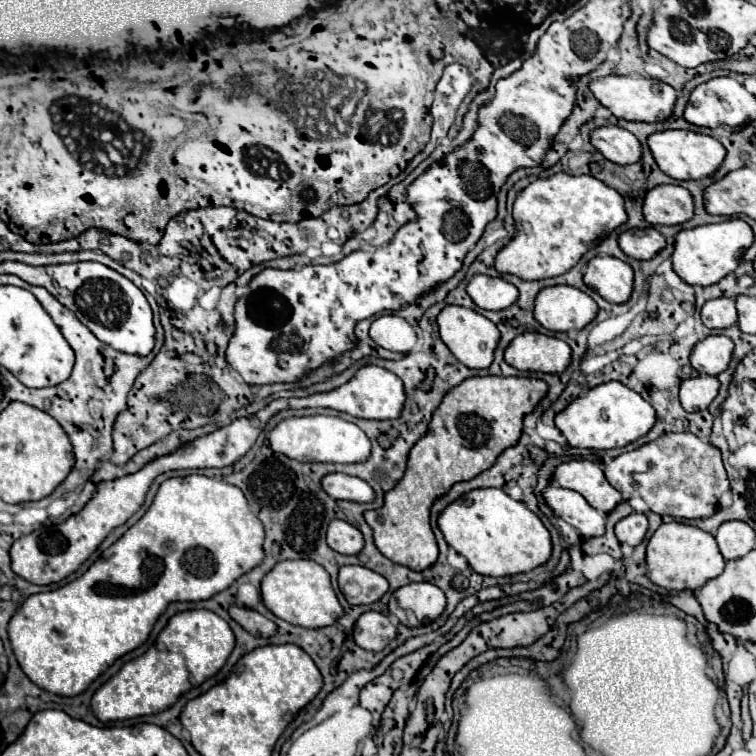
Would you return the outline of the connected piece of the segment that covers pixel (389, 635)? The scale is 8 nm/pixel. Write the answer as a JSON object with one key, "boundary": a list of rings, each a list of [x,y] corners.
{"boundary":[[[363,612],[353,628],[353,640],[363,650],[383,650],[397,634],[397,628],[381,612]]]}

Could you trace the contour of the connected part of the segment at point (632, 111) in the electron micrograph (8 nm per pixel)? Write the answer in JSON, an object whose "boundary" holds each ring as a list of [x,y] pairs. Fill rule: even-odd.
{"boundary":[[[605,76],[599,80],[593,80],[589,84],[589,90],[593,96],[611,110],[613,116],[625,118],[631,122],[661,122],[667,116],[671,116],[671,110],[675,106],[677,94],[675,90],[659,80],[643,78],[643,76]]]}

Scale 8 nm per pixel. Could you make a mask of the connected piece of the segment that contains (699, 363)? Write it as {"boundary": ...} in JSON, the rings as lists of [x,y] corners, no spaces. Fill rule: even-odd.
{"boundary":[[[711,334],[693,346],[691,366],[699,372],[717,376],[727,368],[731,354],[733,354],[731,338],[723,334]]]}

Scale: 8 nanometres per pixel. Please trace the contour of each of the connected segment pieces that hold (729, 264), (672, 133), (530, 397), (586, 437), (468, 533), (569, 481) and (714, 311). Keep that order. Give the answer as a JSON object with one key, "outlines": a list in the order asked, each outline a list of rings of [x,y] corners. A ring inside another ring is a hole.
{"outlines":[[[[733,218],[721,224],[703,224],[691,230],[681,230],[675,236],[675,250],[671,254],[675,274],[691,286],[711,286],[733,272],[743,252],[753,244],[753,230],[747,222]]],[[[663,130],[647,138],[649,150],[659,164],[659,168],[675,180],[699,180],[711,176],[725,158],[725,148],[719,140],[709,134],[699,134],[693,130]]],[[[469,376],[443,396],[435,408],[429,430],[421,436],[409,456],[399,484],[383,498],[383,506],[365,512],[365,522],[373,530],[375,546],[389,560],[411,570],[431,566],[439,548],[429,526],[429,508],[433,500],[445,494],[455,482],[471,480],[491,468],[495,458],[521,436],[523,416],[533,412],[545,396],[547,384],[539,378],[523,376]]],[[[611,380],[599,384],[585,394],[577,396],[565,410],[555,416],[555,426],[567,438],[567,442],[575,448],[597,448],[609,450],[617,446],[625,446],[639,436],[647,434],[655,424],[655,410],[649,402],[643,400],[641,394],[627,388],[625,384]]],[[[477,488],[445,506],[437,518],[447,544],[465,556],[469,566],[483,576],[511,576],[529,572],[545,564],[551,556],[551,536],[543,522],[525,508],[523,502],[509,498],[501,488]]],[[[571,460],[559,464],[553,472],[553,480],[561,488],[579,492],[595,510],[603,514],[611,512],[623,500],[621,494],[605,480],[599,464],[589,460]]],[[[733,298],[707,300],[701,308],[701,320],[707,328],[729,328],[737,322],[737,310]]]]}

